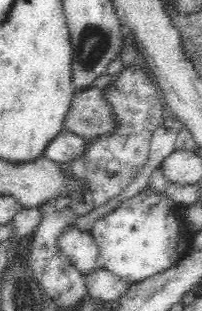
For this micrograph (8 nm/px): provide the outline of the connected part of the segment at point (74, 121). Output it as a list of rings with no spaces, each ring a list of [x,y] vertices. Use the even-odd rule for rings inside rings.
[[[86,86],[75,91],[63,129],[88,139],[106,135],[114,129],[116,122],[117,118],[113,115],[112,107],[109,107],[102,90]]]

